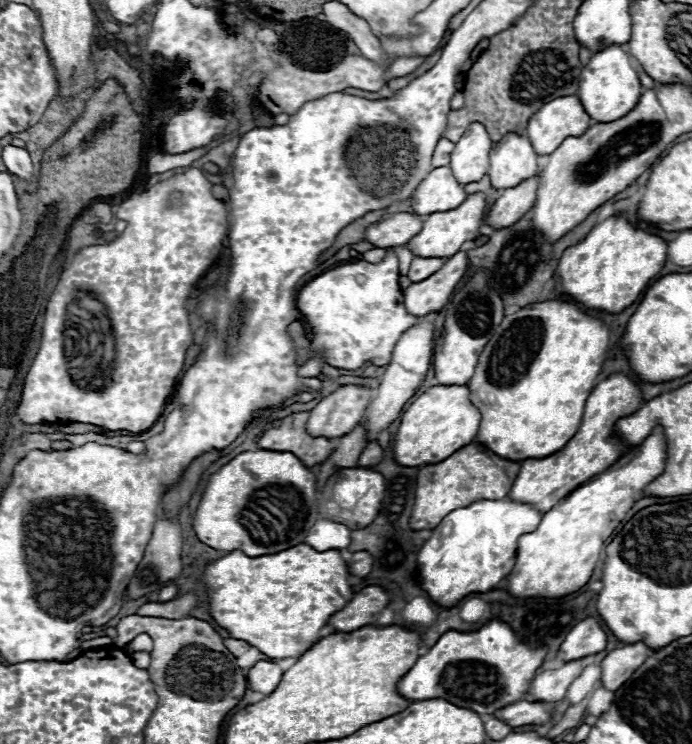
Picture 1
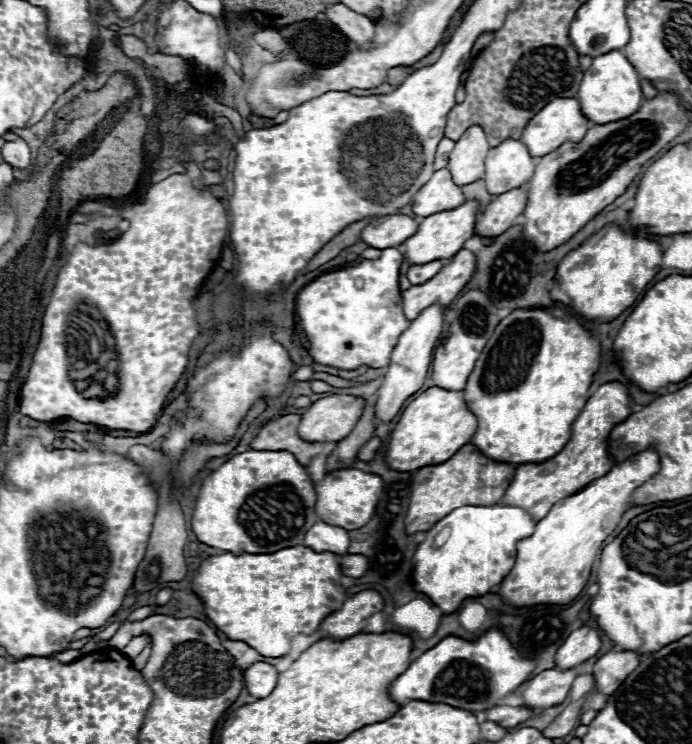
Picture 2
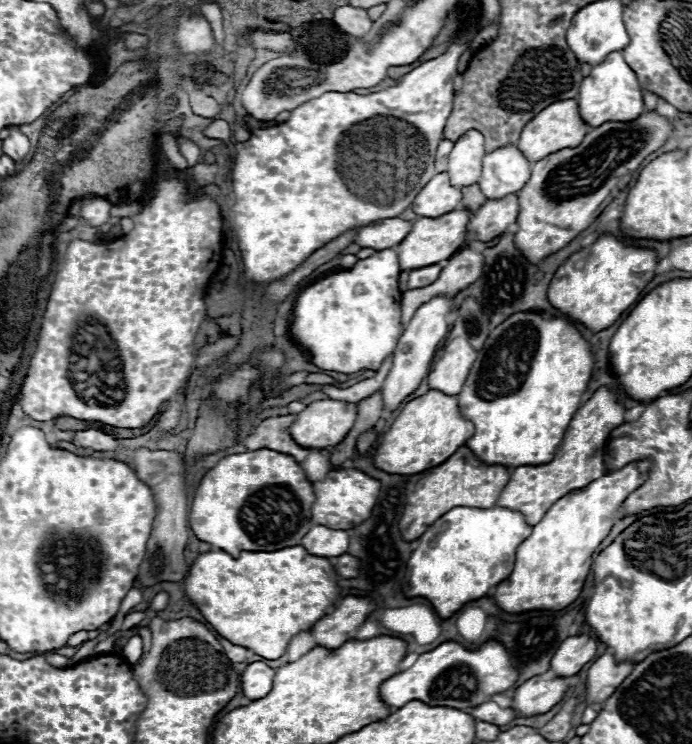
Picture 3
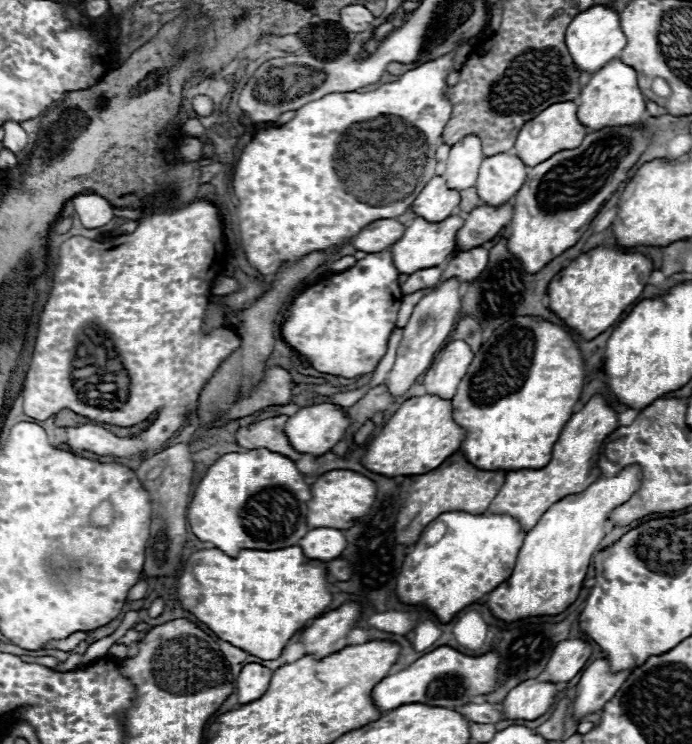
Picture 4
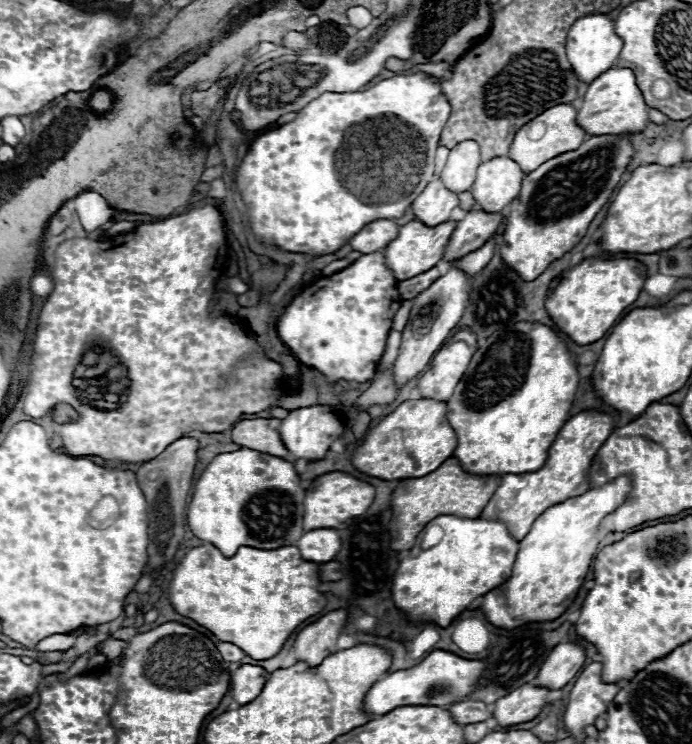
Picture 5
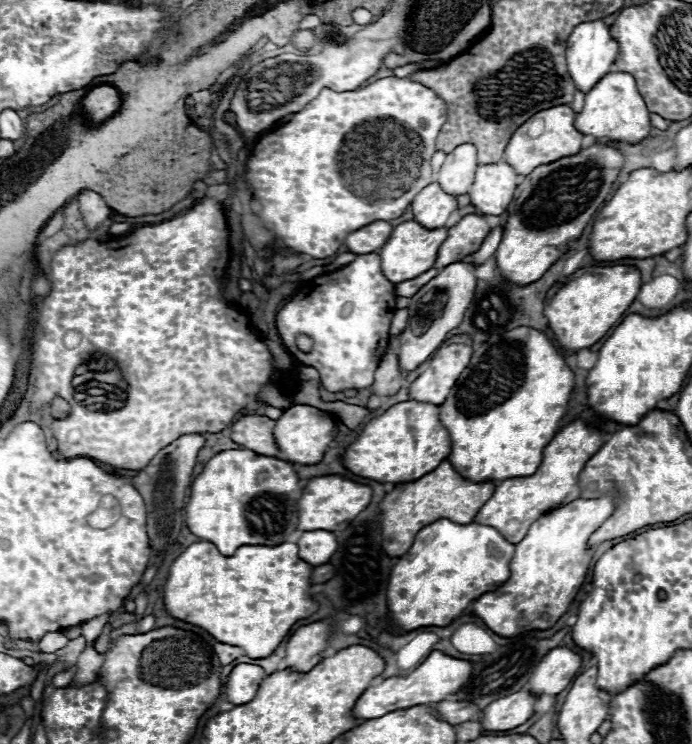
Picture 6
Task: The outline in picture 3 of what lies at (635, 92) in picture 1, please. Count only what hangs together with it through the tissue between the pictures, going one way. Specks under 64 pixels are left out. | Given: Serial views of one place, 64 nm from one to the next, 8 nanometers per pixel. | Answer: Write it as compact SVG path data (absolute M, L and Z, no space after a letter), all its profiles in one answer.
M612 52L604 62L592 68L590 76L582 80L578 94L580 116L588 126L600 126L602 122L632 122L642 114L642 88L638 86L634 70L624 62L620 52Z

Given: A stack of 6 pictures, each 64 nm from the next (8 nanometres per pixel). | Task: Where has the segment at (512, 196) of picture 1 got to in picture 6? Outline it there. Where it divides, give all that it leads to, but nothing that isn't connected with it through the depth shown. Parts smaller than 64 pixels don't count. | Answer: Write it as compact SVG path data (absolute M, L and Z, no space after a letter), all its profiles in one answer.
M468 214L456 226L452 226L448 232L450 234L448 234L446 242L442 242L442 246L438 250L438 258L434 262L434 266L438 266L438 270L446 268L450 262L458 262L458 260L466 258L468 254L474 254L482 246L490 228L486 224L486 216Z

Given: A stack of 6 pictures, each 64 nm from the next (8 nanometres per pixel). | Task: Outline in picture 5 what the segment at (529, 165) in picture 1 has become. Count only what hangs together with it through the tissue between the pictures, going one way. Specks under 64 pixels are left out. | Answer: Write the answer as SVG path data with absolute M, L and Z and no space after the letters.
M506 156L492 158L478 166L472 196L480 210L490 210L492 214L498 214L518 196L522 178L524 172L514 160Z

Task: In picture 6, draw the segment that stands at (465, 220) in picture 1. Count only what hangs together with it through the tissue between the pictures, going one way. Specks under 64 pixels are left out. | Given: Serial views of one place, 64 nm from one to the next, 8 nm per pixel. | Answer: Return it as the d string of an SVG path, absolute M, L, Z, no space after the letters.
M414 220L394 226L390 238L386 240L386 244L378 252L380 260L382 260L382 272L386 274L386 278L394 286L398 282L404 282L406 278L416 278L418 274L424 274L426 270L430 270L430 266L434 266L434 260L436 260L436 254L438 254L438 246L446 240L446 234L448 234L448 228L426 230L424 226L420 226Z

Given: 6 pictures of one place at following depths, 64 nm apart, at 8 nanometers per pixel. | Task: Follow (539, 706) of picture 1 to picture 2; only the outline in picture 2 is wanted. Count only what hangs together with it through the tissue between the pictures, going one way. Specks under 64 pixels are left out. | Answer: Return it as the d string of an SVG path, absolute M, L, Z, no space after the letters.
M492 706L492 708L484 710L482 714L484 714L486 720L498 722L502 728L512 728L512 726L536 716L538 712L530 710L530 708L524 708L524 706L514 706L514 708L512 706L502 706L502 708L500 706Z

